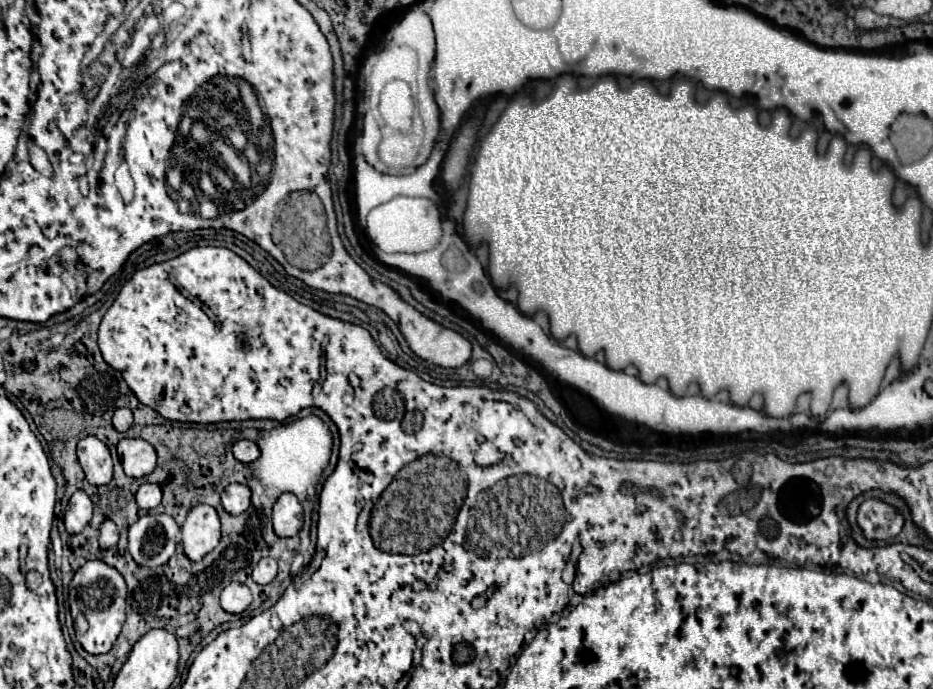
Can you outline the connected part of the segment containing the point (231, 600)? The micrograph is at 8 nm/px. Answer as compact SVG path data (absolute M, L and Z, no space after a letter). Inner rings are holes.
M231 582L221 592L221 608L229 614L241 614L251 604L251 590L241 582Z

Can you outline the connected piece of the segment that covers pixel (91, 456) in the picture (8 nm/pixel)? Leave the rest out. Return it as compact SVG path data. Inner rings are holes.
M93 436L81 438L77 444L77 458L79 464L93 486L109 484L113 478L113 462L107 446Z

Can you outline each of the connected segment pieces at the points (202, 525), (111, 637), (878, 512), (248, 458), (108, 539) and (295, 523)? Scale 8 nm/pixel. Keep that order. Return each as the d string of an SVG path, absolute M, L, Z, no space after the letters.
M207 504L195 506L181 528L181 536L185 556L193 562L199 562L205 554L215 550L221 538L221 526L215 508Z
M93 560L75 572L73 582L69 586L69 602L71 610L77 612L75 616L81 614L89 624L85 634L77 634L77 640L89 654L105 654L111 650L125 622L125 598L127 598L125 580L113 566L101 560Z
M865 500L857 510L857 524L867 540L889 540L903 528L903 516L881 500Z
M239 440L233 444L233 454L239 462L249 464L249 462L255 462L259 458L259 448L251 440Z
M105 520L99 528L99 546L101 550L107 550L107 548L113 548L119 540L119 530L115 526L115 522L111 520Z
M281 494L273 506L275 534L281 538L295 536L303 526L303 506L295 494Z

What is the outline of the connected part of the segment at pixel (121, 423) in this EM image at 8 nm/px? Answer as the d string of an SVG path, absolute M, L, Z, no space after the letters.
M121 408L121 410L115 410L115 416L113 416L113 426L115 430L119 432L127 432L133 424L133 414L129 408Z

